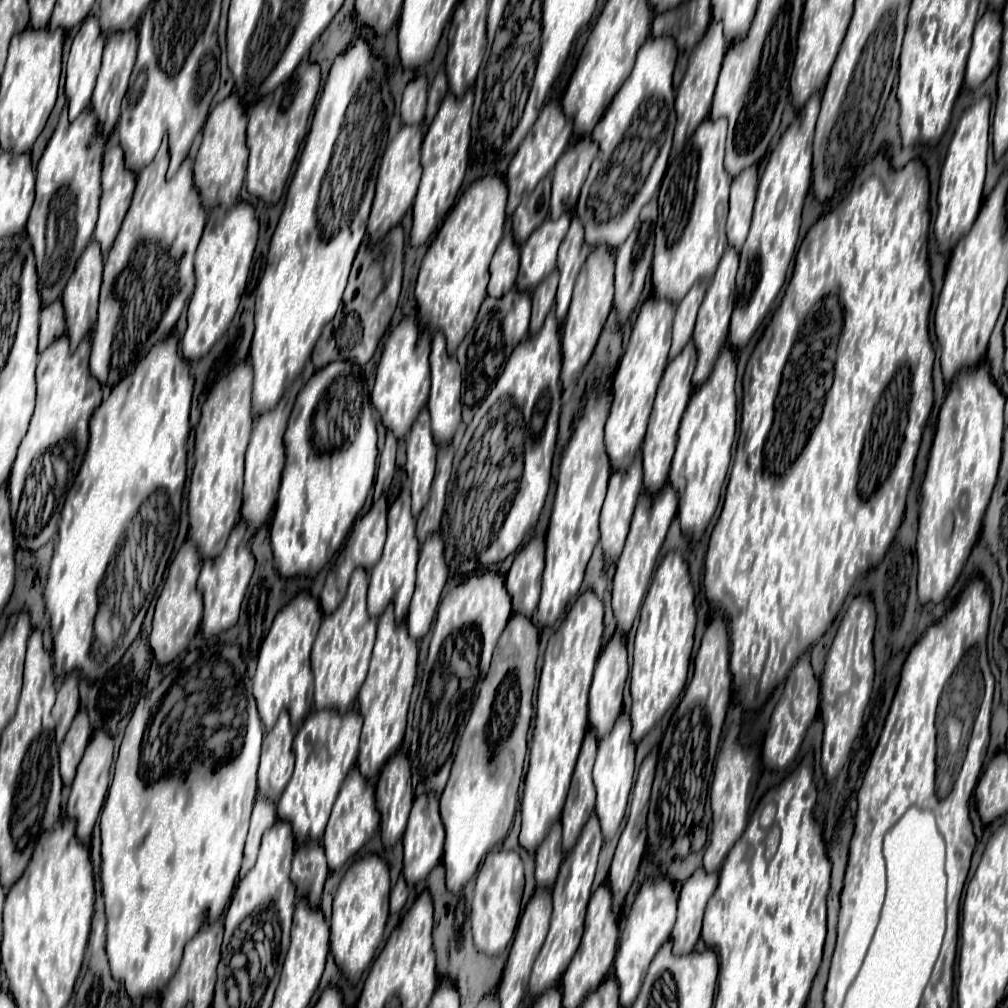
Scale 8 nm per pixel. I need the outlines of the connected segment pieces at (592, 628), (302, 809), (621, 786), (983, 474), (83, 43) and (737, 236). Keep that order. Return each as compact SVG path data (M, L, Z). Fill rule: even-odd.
M581 594L569 610L561 628L551 636L537 692L537 716L529 752L529 772L521 802L521 836L519 842L531 854L547 838L551 826L559 822L569 792L573 768L587 732L587 698L593 670L601 652L603 604L595 594Z
M355 710L343 716L337 712L313 712L299 728L293 742L295 772L281 800L277 802L277 816L279 820L285 820L293 826L293 836L297 844L319 842L323 838L337 792L341 790L345 776L357 762L359 736L361 716Z
M623 712L615 722L613 732L609 736L605 736L603 740L599 740L597 760L595 760L595 768L593 768L593 782L597 788L597 810L595 812L601 822L605 842L609 842L611 838L615 838L619 834L619 826L625 818L629 794L631 794L631 788L635 782L635 744L631 742L629 734L631 734L629 714Z
M989 364L961 372L943 402L927 474L921 486L917 534L917 588L921 604L937 604L947 598L961 576L977 538L981 536L981 520L989 506L989 496L993 494L1001 464L1003 406L1005 396L993 382Z
M89 16L81 24L79 34L73 40L69 62L67 62L65 96L67 96L67 112L71 120L75 120L91 104L95 78L101 68L103 46L105 40L101 36L99 20L97 16Z
M751 166L743 170L737 178L733 178L733 184L731 184L727 238L737 252L741 250L741 244L749 234L755 196L757 196L757 166Z

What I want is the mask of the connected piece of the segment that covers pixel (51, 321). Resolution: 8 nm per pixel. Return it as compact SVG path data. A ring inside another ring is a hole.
M55 300L51 306L41 310L41 328L39 328L39 352L43 352L53 340L65 334L65 314L61 300Z

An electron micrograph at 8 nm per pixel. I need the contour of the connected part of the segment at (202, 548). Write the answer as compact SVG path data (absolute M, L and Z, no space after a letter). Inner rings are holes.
M241 362L213 386L201 406L201 420L195 436L195 468L189 486L189 538L195 542L203 558L219 556L231 530L241 520L245 448L253 428L251 388L251 364Z

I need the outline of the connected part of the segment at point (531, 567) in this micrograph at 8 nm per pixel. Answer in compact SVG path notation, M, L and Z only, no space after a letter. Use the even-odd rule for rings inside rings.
M535 536L523 550L517 554L505 586L513 600L513 614L533 616L539 604L541 594L541 574L545 568L545 540Z

